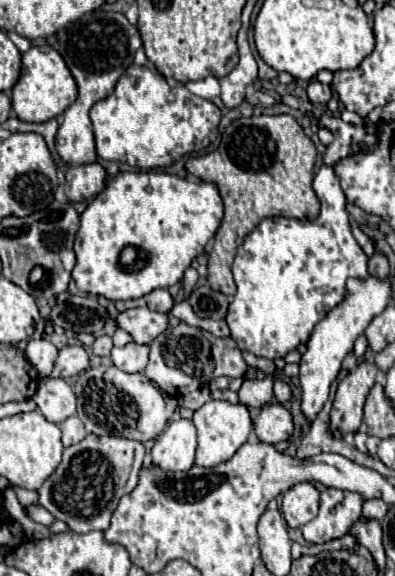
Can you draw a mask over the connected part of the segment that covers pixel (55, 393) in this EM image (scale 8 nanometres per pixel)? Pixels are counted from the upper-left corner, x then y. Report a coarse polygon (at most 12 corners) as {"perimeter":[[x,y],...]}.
{"perimeter":[[61,377],[41,379],[33,401],[61,423],[75,413],[75,393]]}

